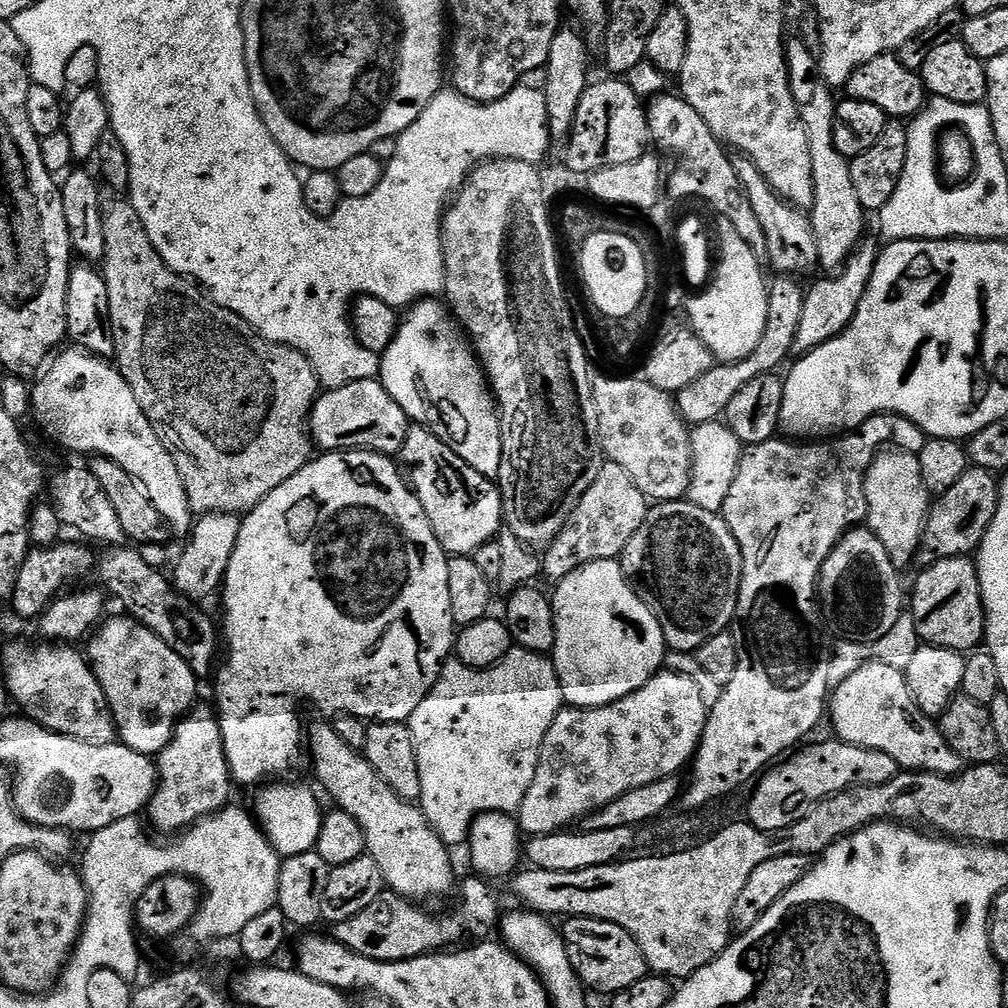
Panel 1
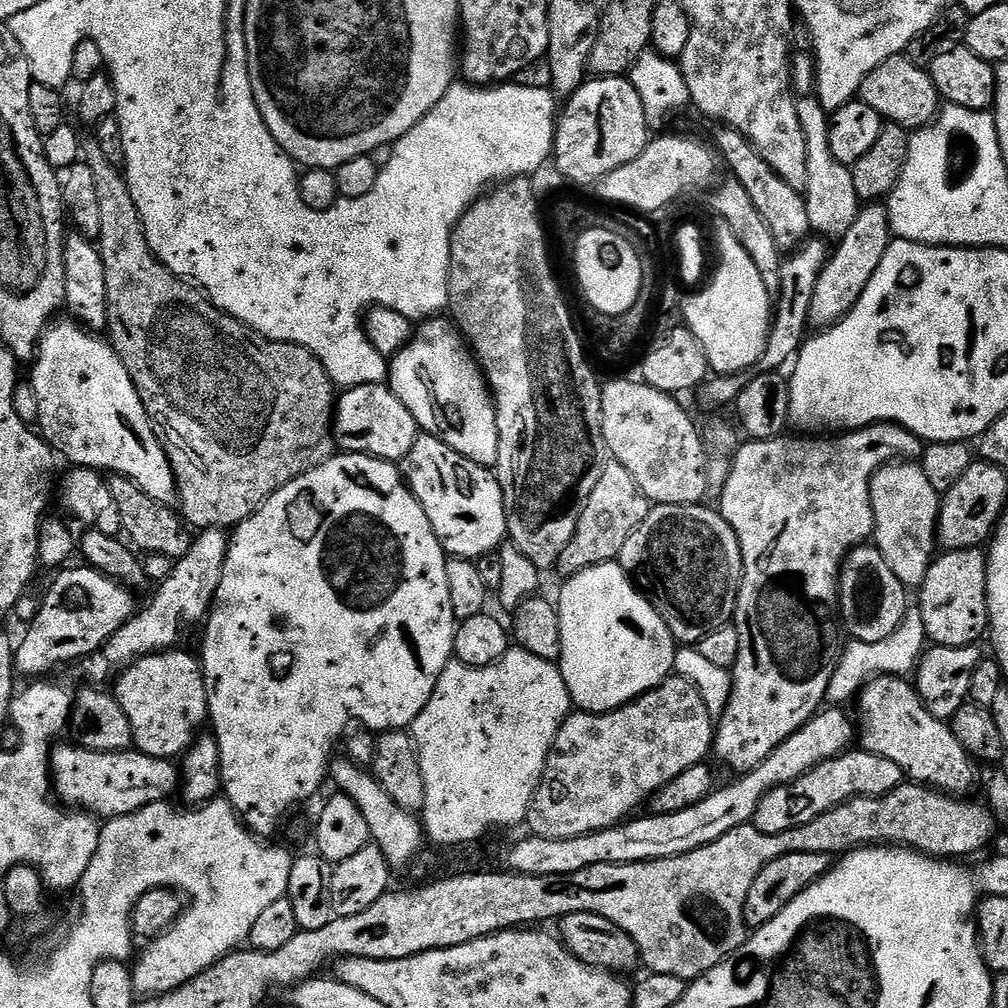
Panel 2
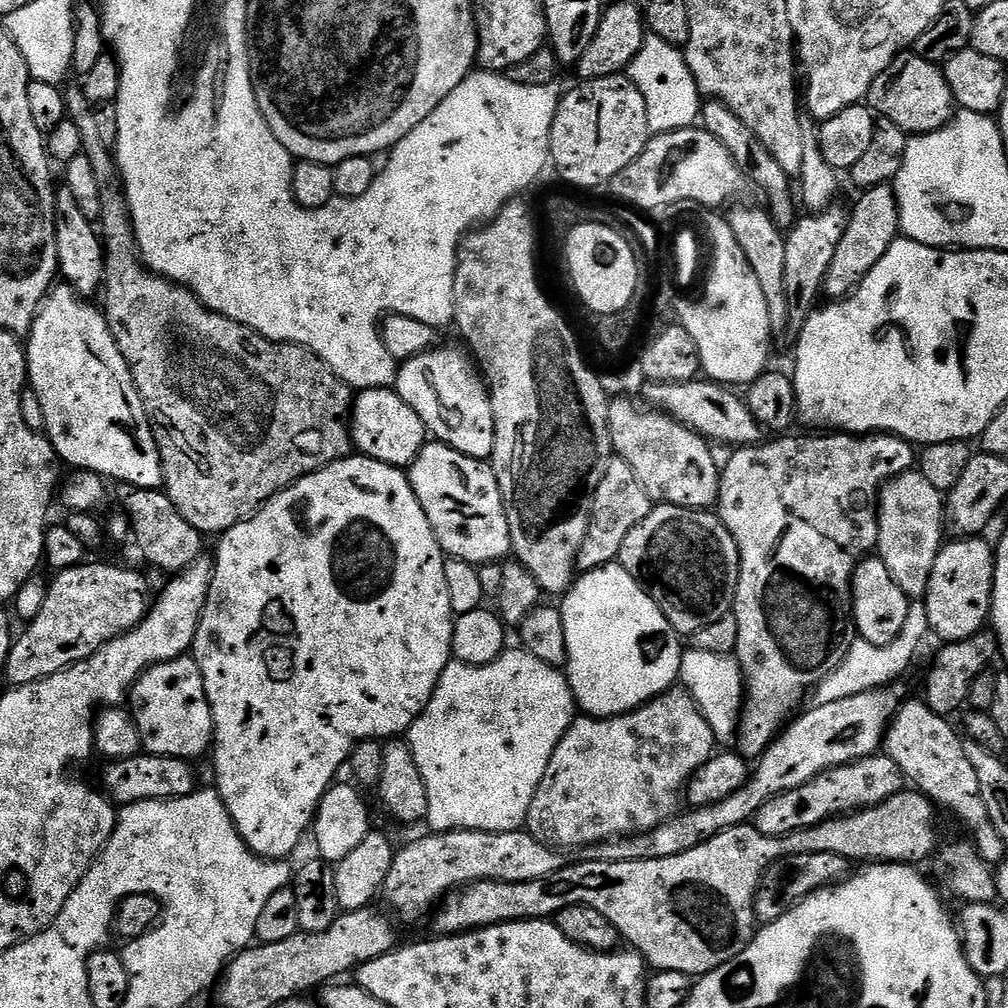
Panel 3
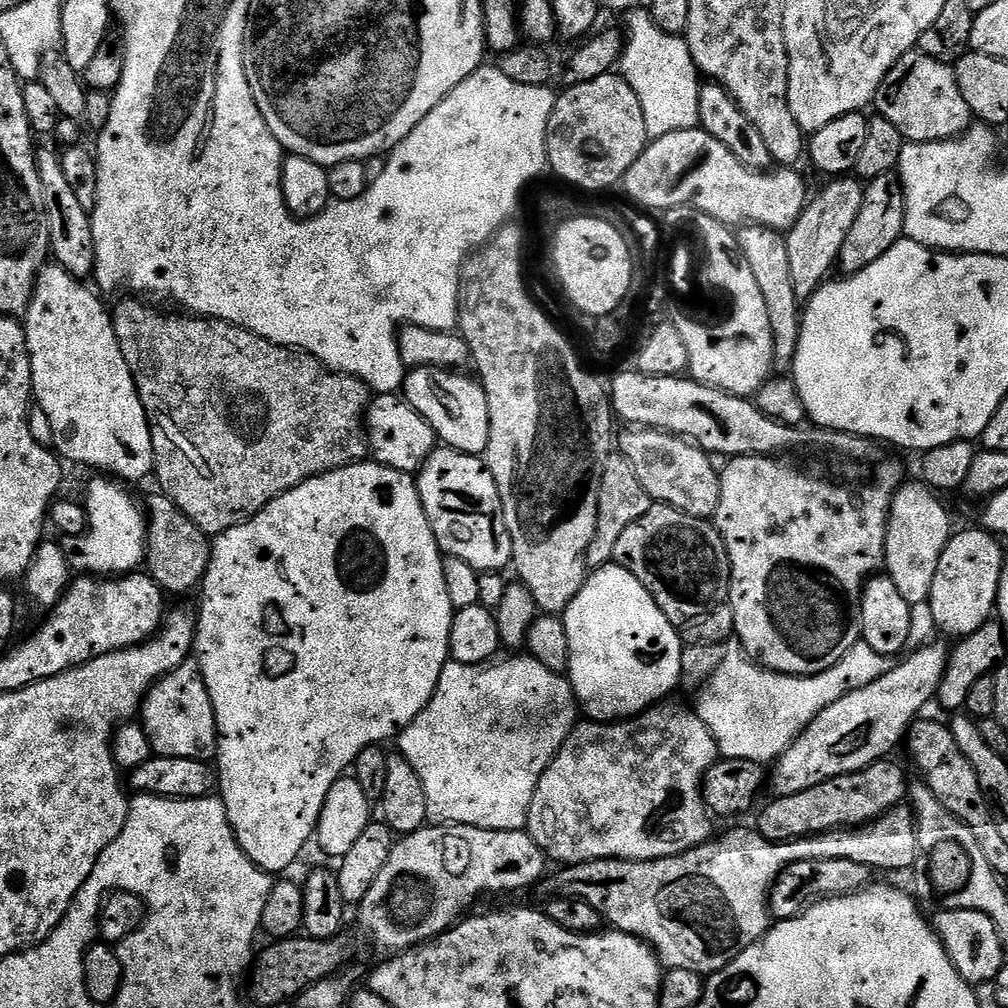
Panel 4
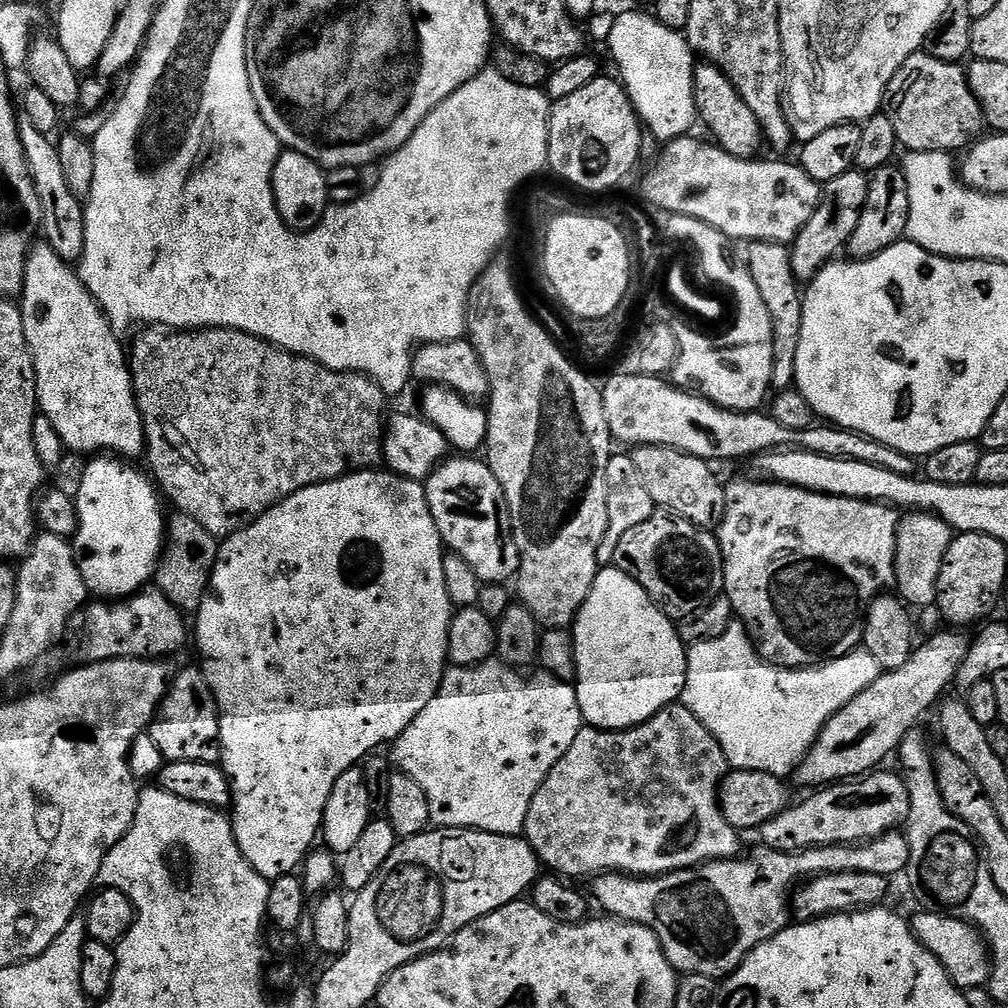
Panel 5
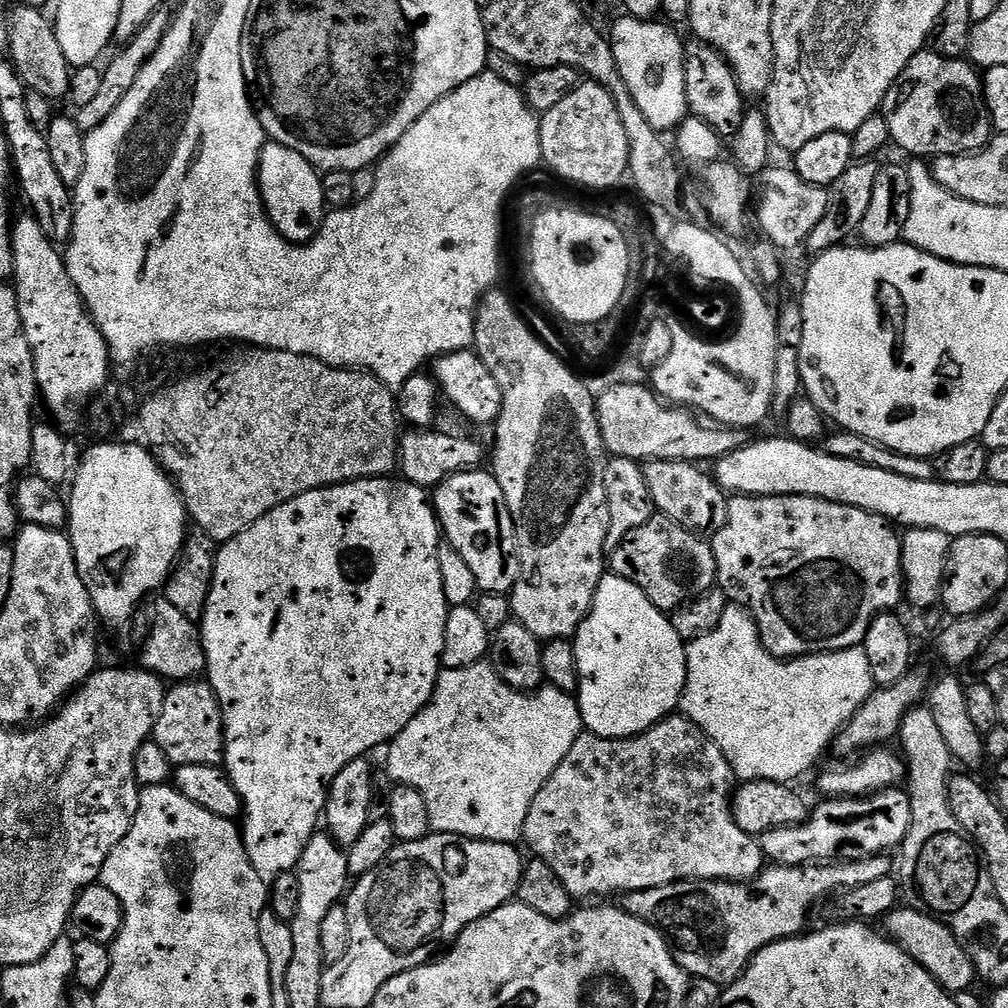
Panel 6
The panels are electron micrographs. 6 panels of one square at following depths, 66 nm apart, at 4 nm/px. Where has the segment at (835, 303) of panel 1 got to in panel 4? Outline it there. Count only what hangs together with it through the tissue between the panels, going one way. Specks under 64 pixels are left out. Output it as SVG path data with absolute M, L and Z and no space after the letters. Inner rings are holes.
M896 172L881 174L878 178L864 184L862 210L858 210L858 218L854 227L846 234L846 242L840 251L838 268L841 273L851 274L866 270L866 266L878 262L890 246L894 246L904 236L906 222L906 202L904 201L904 187Z

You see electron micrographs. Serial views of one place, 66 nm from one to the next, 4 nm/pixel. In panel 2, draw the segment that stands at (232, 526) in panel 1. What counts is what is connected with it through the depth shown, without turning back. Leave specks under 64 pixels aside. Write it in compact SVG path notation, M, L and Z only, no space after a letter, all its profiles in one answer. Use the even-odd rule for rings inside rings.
M205 528L193 539L190 550L181 560L175 561L168 572L168 577L160 584L160 589L152 596L148 605L141 607L120 629L108 639L99 652L93 652L83 661L85 681L100 682L108 675L113 675L112 668L119 669L129 662L149 654L160 654L177 647L180 631L187 624L199 625L207 617L220 579L222 566L228 553L229 533L222 528Z

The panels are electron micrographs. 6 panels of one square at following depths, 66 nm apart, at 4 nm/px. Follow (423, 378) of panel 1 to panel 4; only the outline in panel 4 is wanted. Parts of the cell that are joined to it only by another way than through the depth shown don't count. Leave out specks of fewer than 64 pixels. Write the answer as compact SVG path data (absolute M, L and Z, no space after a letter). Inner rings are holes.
M414 368L407 373L402 396L413 410L422 414L447 447L471 456L487 453L490 438L490 414L484 389L468 374L443 368Z

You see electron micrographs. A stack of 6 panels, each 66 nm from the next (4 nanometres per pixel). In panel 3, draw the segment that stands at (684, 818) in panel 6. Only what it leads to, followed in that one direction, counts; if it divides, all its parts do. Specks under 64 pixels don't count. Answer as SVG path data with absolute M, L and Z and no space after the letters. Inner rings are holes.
M673 686L668 691L656 696L653 700L647 700L640 708L635 708L632 712L623 712L621 716L590 716L587 714L577 715L572 721L572 725L566 730L566 734L558 742L554 754L550 758L550 766L546 766L546 774L542 774L542 782L534 794L534 802L530 802L528 811L528 822L526 830L538 842L548 845L549 848L565 850L564 848L577 848L583 850L591 848L594 844L602 844L609 840L614 840L622 836L631 836L641 832L648 832L660 824L673 819L677 815L676 807L682 804L682 789L687 785L688 780L714 755L714 737L706 718L698 710L694 698L688 693L688 689L683 686Z

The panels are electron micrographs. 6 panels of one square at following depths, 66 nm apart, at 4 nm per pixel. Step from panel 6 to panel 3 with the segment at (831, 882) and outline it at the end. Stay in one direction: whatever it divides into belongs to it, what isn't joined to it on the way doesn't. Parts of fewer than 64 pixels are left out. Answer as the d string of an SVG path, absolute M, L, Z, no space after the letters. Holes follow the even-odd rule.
M905 790L886 798L886 802L878 802L878 806L831 816L828 820L785 836L767 836L751 823L746 823L722 830L706 842L666 858L626 862L581 859L580 864L565 863L554 874L546 874L546 878L534 878L530 882L511 884L501 880L476 880L473 884L463 885L459 891L449 892L435 909L430 923L436 936L459 936L462 932L475 932L478 928L515 920L547 920L564 908L586 904L598 910L598 914L606 914L606 918L610 918L621 937L629 940L632 943L629 945L644 957L649 969L658 972L678 970L678 974L699 978L742 954L756 935L756 891L762 874L775 860L794 854L842 854L853 862L864 860L860 862L915 865L916 860L927 861L938 847L936 815L936 805L923 792Z

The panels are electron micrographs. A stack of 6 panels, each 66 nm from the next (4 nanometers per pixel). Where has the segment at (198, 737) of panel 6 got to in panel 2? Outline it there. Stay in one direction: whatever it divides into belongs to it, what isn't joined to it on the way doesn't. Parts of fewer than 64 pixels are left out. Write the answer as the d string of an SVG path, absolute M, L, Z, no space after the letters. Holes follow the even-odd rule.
M180 651L141 656L115 677L114 695L130 722L135 747L155 760L183 757L208 720L204 670L193 653Z

